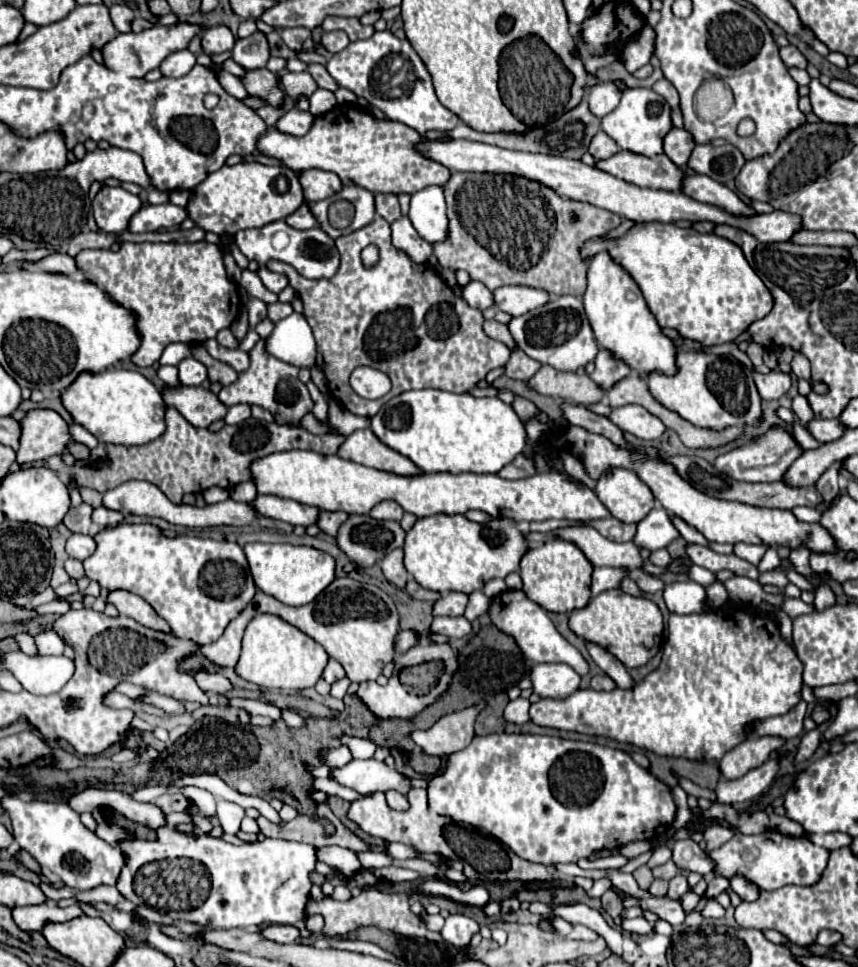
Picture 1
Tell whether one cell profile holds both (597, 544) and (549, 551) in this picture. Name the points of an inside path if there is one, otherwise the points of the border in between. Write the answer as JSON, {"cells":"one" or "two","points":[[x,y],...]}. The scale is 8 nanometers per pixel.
{"cells":"two","points":[[531,548],[537,548],[544,542],[555,538],[567,540],[576,544],[594,567]]}

